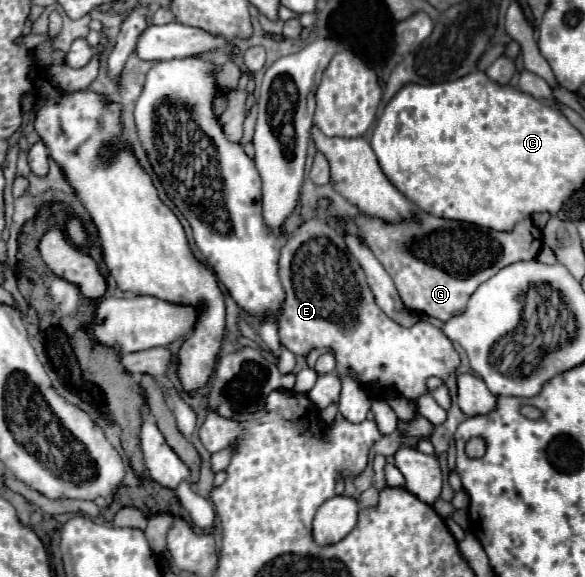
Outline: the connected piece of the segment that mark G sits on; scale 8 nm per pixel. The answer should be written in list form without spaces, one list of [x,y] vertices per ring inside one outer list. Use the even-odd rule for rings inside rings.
[[[424,211],[418,213],[416,221],[404,221],[400,225],[366,215],[356,217],[356,223],[370,251],[394,279],[404,305],[414,313],[424,313],[442,321],[464,313],[476,287],[502,267],[534,259],[542,249],[542,231],[532,219],[522,219],[512,231],[494,231],[472,223],[448,221]]]

